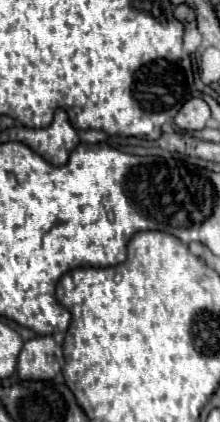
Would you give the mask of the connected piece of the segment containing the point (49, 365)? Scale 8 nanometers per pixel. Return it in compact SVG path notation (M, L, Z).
M50 335L34 337L24 343L18 357L20 379L52 379L64 367L62 345Z

